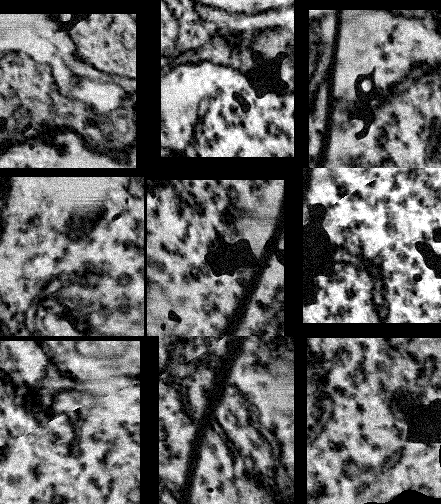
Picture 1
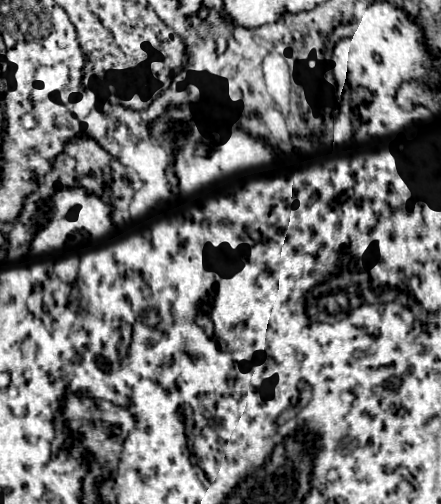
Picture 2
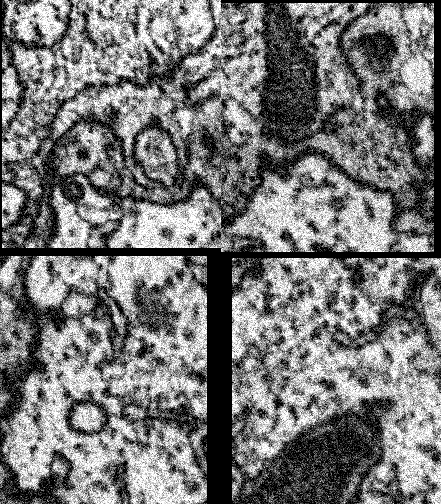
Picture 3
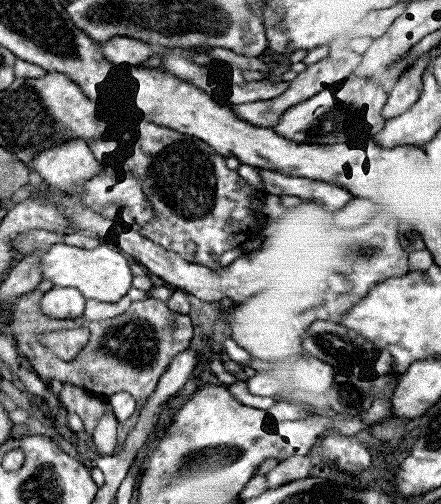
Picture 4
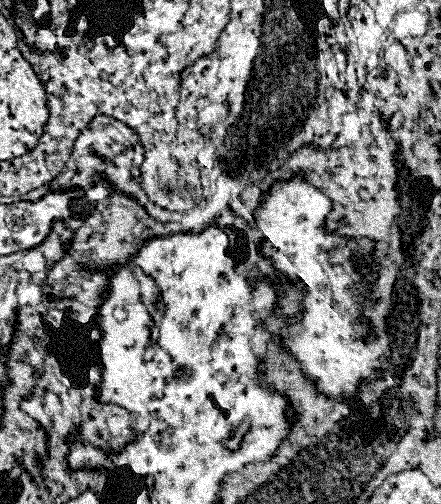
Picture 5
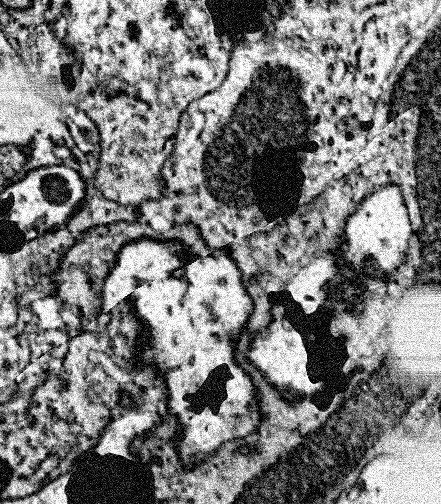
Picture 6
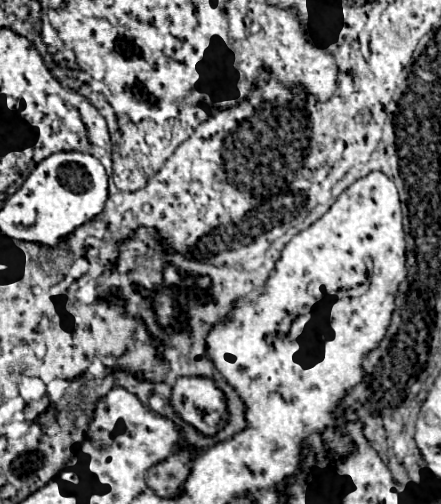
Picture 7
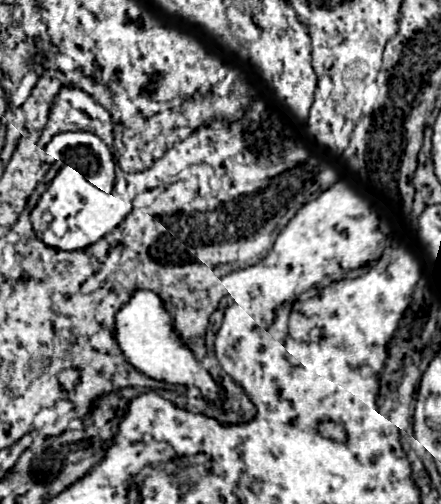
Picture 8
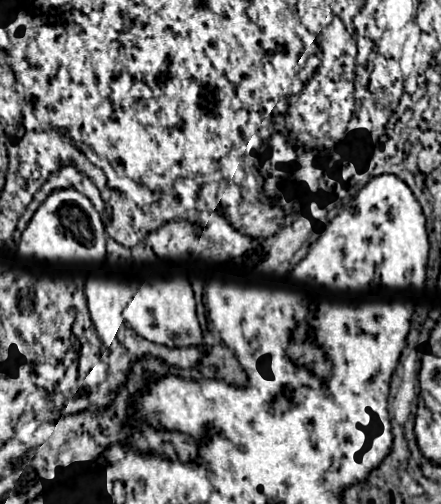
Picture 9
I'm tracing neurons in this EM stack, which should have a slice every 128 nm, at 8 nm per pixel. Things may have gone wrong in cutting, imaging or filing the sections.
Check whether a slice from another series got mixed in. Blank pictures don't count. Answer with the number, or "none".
4

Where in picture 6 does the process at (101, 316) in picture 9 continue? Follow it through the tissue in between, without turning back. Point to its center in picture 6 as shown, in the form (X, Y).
(193, 317)

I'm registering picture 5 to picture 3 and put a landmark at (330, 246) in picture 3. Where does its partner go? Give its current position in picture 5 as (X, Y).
(320, 233)

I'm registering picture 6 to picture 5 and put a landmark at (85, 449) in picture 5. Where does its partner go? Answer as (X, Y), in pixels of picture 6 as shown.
(81, 432)

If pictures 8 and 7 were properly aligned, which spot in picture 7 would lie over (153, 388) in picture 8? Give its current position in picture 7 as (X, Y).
(133, 390)

